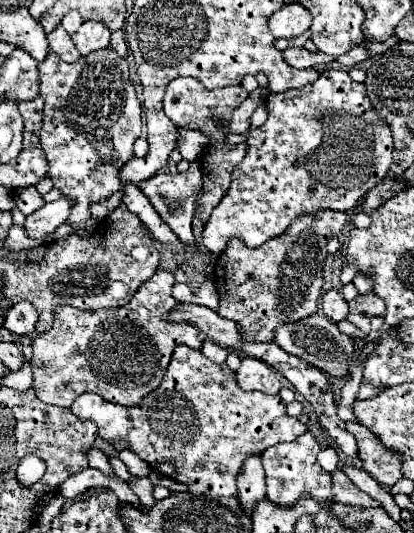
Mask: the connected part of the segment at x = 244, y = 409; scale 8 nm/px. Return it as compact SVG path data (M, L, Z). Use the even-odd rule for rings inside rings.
M178 345L158 389L142 403L140 411L114 405L96 393L84 393L70 405L78 419L94 421L108 445L120 439L156 473L186 483L194 495L232 497L246 455L260 455L272 445L294 441L306 425L286 413L280 395L242 391L226 363L212 363L202 351Z

